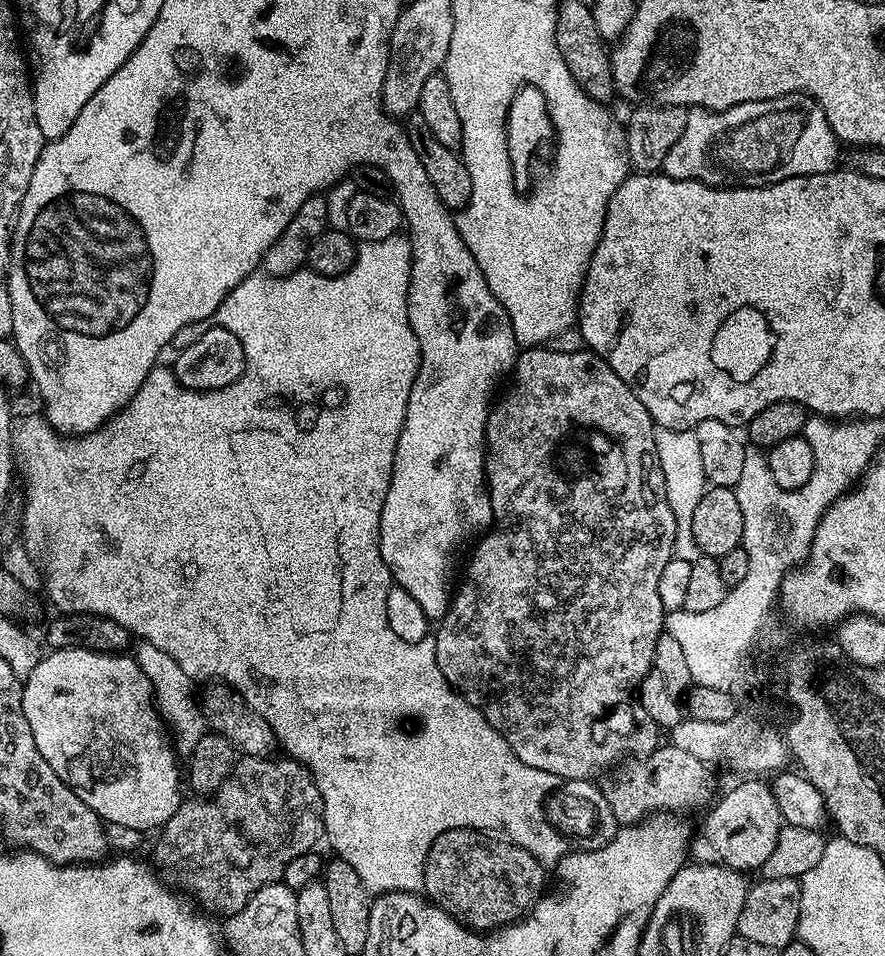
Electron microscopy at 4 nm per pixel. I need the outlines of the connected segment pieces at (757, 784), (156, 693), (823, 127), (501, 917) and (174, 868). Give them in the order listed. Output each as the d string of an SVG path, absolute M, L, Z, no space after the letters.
M744 778L740 785L737 788L732 788L728 793L725 794L724 797L721 798L720 801L717 802L716 805L713 806L712 809L708 812L708 817L704 820L704 825L699 829L698 827L695 829L694 835L690 841L690 856L693 861L697 864L721 864L722 866L726 866L727 868L735 868L738 872L743 872L745 874L751 873L751 868L756 868L756 870L763 869L764 863L766 862L766 858L770 858L770 854L774 854L774 850L780 845L780 833L782 831L782 817L780 815L780 811L778 810L778 802L774 798L774 794L772 793L772 785L771 783L765 782L763 784L760 780L748 780L752 778Z
M140 640L135 648L134 659L138 662L138 666L142 666L142 674L150 678L155 707L171 733L173 730L176 734L174 735L175 745L181 753L192 753L202 737L210 731L208 719L205 718L204 710L200 707L197 685L190 678L190 674L185 674L182 666L178 666L178 662L174 662L174 658L166 654L166 650L158 650L158 646L145 640Z
M792 92L773 100L742 102L721 112L712 112L709 108L691 109L686 118L686 130L682 130L682 138L670 146L662 172L675 180L697 180L715 188L765 188L786 178L835 169L840 148L841 141L836 139L819 104L811 96Z
M455 828L443 832L434 842L434 846L430 846L430 854L424 867L422 892L431 903L450 914L465 928L495 930L503 928L505 924L523 920L532 911L546 888L544 872L545 865L538 863L534 854L522 850L522 846L513 844L511 840L477 832L475 828Z
M275 755L237 759L230 778L222 782L214 795L185 799L163 828L159 829L155 867L161 873L168 872L167 879L177 889L185 888L180 890L209 913L231 914L242 910L242 906L246 906L246 902L250 902L250 898L262 890L262 886L283 881L286 866L290 866L294 858L302 858L302 854L313 851L316 843L325 839L324 803L312 771L297 760L276 759Z

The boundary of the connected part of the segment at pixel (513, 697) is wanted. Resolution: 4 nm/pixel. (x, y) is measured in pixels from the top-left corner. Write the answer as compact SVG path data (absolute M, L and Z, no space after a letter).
M528 346L517 355L515 365L510 373L512 385L504 392L504 397L497 399L493 403L486 422L484 432L484 478L488 485L488 497L492 503L492 523L490 527L479 537L480 545L472 552L472 557L468 560L468 569L464 572L464 581L460 584L460 589L455 589L452 605L446 610L446 614L435 625L434 635L436 637L436 670L444 675L446 682L466 702L470 702L478 711L484 713L486 722L490 722L493 732L503 737L508 743L512 752L526 766L534 766L534 770L546 770L546 774L554 774L560 777L561 781L567 780L587 780L596 778L599 772L607 770L611 764L619 765L629 754L647 754L659 748L662 743L661 729L642 710L639 695L634 694L639 689L642 678L653 671L652 659L654 658L654 646L658 638L666 630L666 613L662 606L662 598L658 598L658 578L662 578L662 569L666 567L666 562L674 559L672 551L674 550L674 538L676 537L676 523L674 522L674 510L670 510L670 502L666 502L666 478L662 478L662 466L658 462L658 450L656 449L656 430L652 416L642 406L638 394L614 370L605 362L602 357L596 355L591 350L584 352L563 352L556 346Z

